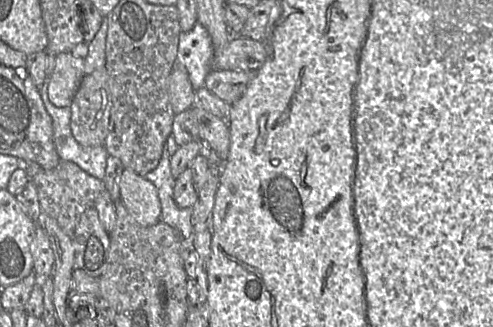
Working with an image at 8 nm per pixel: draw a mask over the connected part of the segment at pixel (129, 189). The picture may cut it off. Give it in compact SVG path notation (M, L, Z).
M124 168L119 185L123 205L139 224L152 226L160 222L162 206L152 182Z

